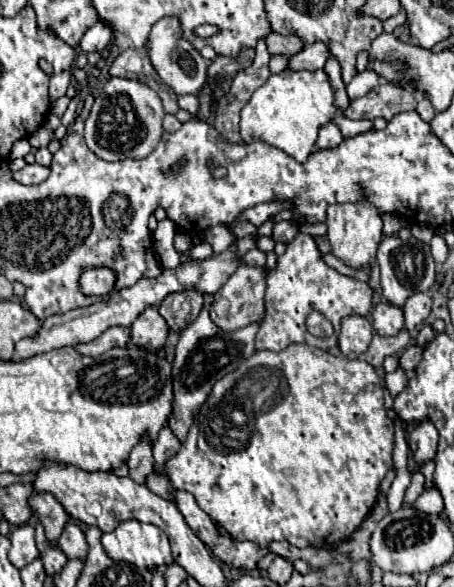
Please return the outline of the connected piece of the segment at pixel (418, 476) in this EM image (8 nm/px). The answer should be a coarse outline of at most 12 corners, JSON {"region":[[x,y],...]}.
{"region":[[412,473],[412,485],[406,491],[406,501],[412,503],[424,491],[424,475]]}

